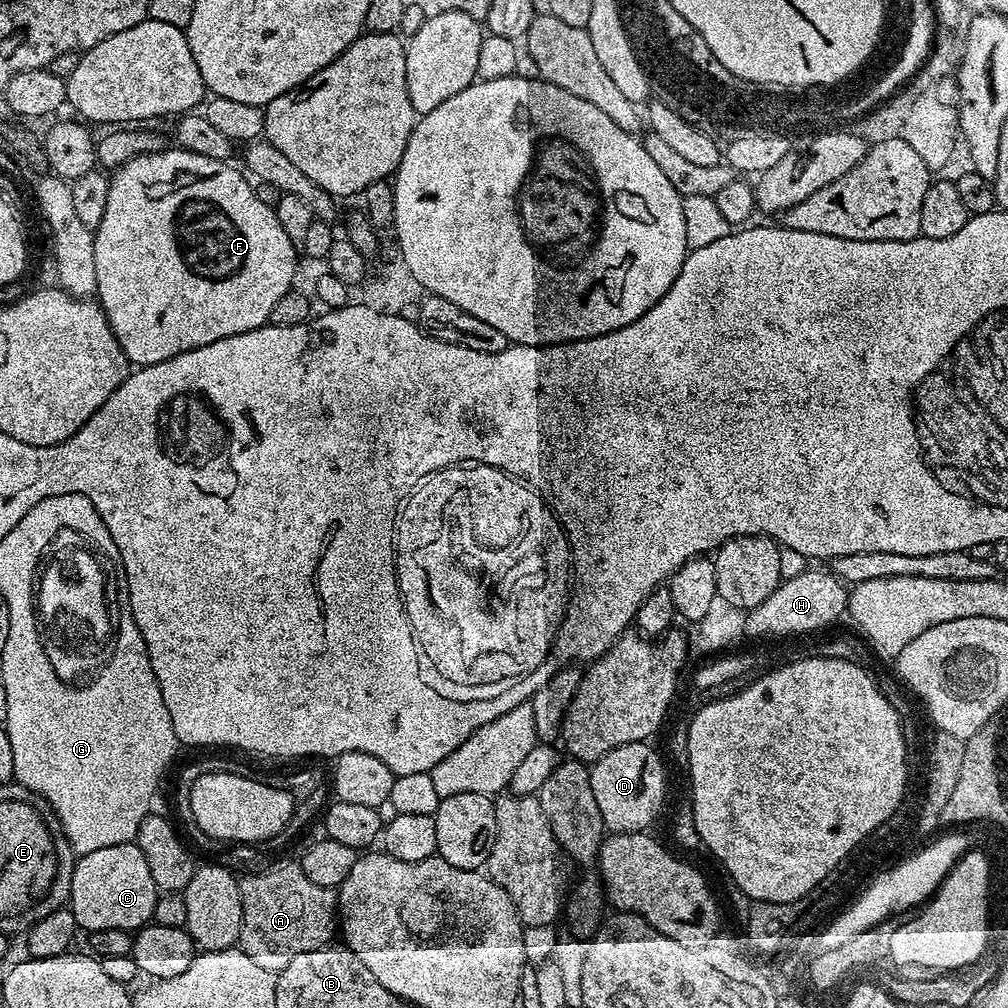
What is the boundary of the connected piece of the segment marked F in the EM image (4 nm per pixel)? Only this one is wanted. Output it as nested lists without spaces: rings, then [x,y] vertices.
[[[168,146],[162,152],[142,154],[111,173],[110,194],[106,197],[106,214],[102,214],[102,222],[94,229],[94,270],[98,273],[96,296],[129,365],[143,366],[166,362],[198,346],[206,346],[210,342],[230,338],[234,334],[246,334],[255,328],[265,327],[270,318],[270,310],[274,310],[278,298],[293,291],[292,279],[296,276],[297,245],[292,244],[289,235],[282,230],[275,207],[271,203],[267,204],[262,197],[256,196],[255,190],[248,185],[249,177],[240,168],[241,173],[231,166],[231,163],[222,160],[203,157],[202,154],[188,152],[177,146]]]

